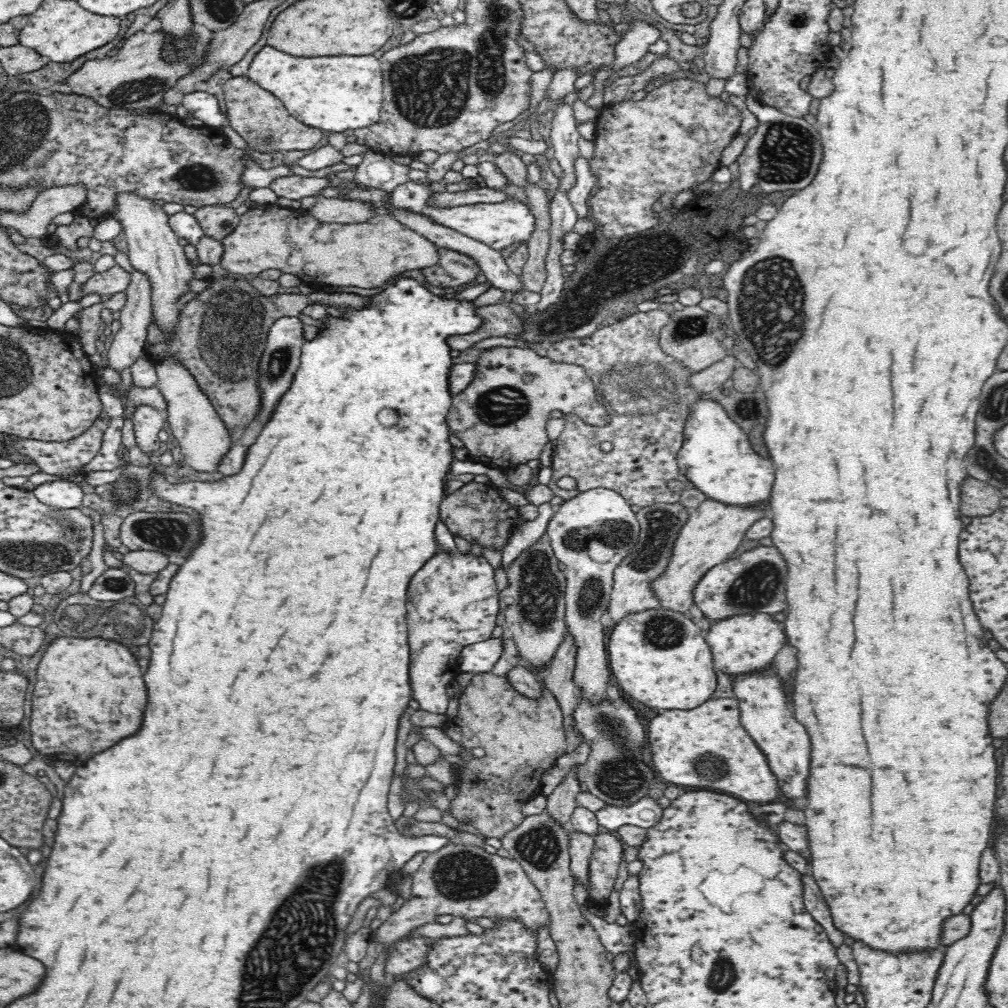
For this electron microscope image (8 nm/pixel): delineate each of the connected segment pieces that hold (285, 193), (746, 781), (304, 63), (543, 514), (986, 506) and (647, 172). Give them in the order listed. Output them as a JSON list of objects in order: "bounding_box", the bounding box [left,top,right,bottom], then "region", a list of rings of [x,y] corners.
[{"bounding_box":[270,176,332,201],"region":[[[284,176],[276,178],[270,182],[270,187],[278,197],[290,198],[290,200],[301,201],[310,195],[319,195],[320,190],[328,188],[332,184],[332,178],[325,176],[322,178],[314,176]]]},{"bounding_box":[647,698,778,802],"region":[[[718,698],[706,700],[694,710],[662,710],[648,724],[647,746],[652,765],[666,782],[687,787],[689,790],[714,790],[730,794],[740,800],[750,802],[770,802],[778,798],[778,782],[754,740],[740,726],[739,700],[737,698]]]},{"bounding_box":[247,44,382,131],"region":[[[267,44],[254,55],[247,78],[278,96],[294,118],[322,131],[356,131],[372,126],[381,115],[382,70],[374,56],[294,58]]]},{"bounding_box":[502,502,555,570],"region":[[[550,502],[539,506],[538,516],[532,521],[522,522],[518,528],[510,532],[510,540],[506,542],[503,550],[502,569],[506,570],[518,559],[518,556],[530,544],[547,532],[548,522],[554,516],[555,507]]]},{"bounding_box":[962,476,1002,518],"region":[[[968,476],[962,482],[962,514],[970,518],[994,514],[1002,497],[1000,490],[987,482]]]},{"bounding_box":[588,79,742,200],"region":[[[678,79],[657,84],[658,88],[648,93],[644,100],[626,100],[616,105],[603,106],[596,118],[596,143],[594,155],[588,160],[590,169],[596,174],[596,185],[602,188],[618,186],[632,190],[634,194],[644,194],[658,200],[661,194],[679,193],[690,190],[694,196],[702,194],[695,190],[701,182],[709,181],[714,171],[721,165],[722,151],[739,134],[742,117],[740,110],[711,98],[706,92],[706,85],[689,79]]]}]

